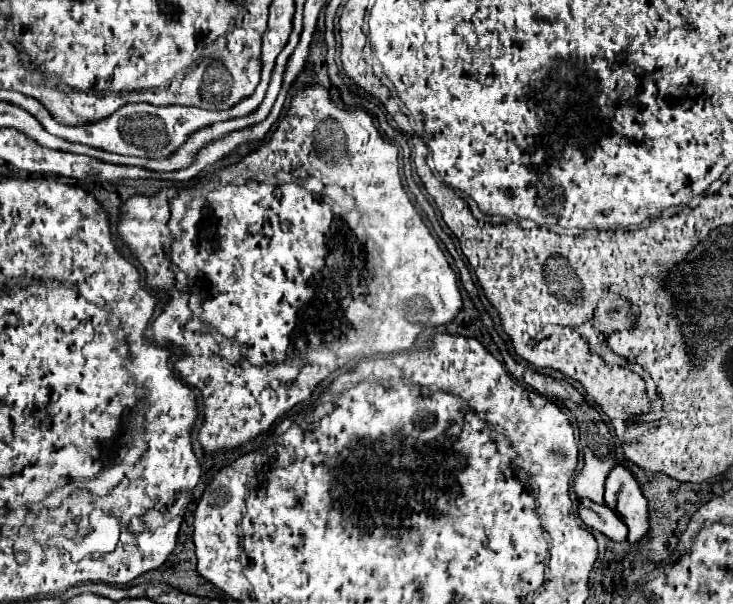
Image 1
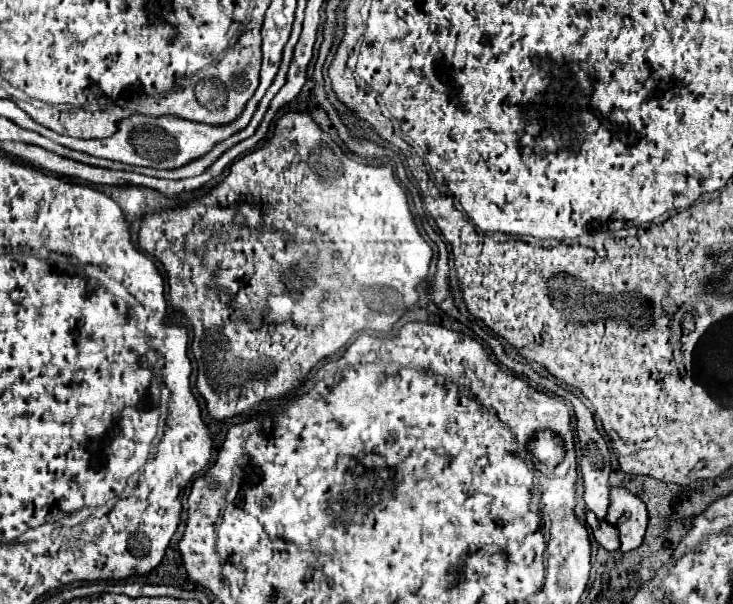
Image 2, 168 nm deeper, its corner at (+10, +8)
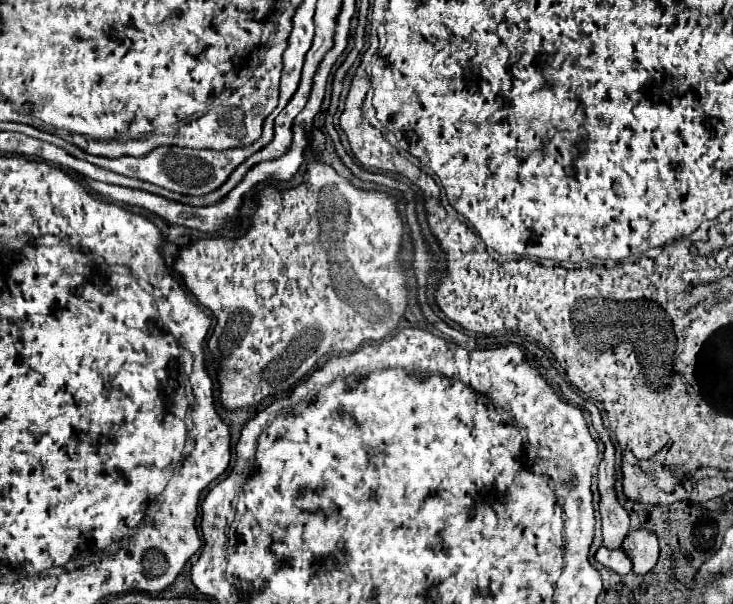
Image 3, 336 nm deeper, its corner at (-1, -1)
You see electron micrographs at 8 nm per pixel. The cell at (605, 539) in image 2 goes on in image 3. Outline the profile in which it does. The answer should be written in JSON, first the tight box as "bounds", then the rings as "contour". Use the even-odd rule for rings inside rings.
{"bounds":[595,545,631,575],"contour":[[[601,545],[597,549],[597,553],[595,553],[595,559],[601,565],[617,571],[619,575],[627,575],[631,571],[631,559],[627,559],[627,555],[623,555],[623,549],[621,547],[617,551],[607,551],[607,547]]]}

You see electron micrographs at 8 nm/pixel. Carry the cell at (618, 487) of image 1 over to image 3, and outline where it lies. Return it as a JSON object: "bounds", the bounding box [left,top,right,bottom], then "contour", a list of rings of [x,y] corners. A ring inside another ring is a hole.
{"bounds":[621,529,659,575],"contour":[[[635,529],[621,545],[629,559],[633,561],[633,573],[645,575],[649,569],[655,567],[659,557],[659,541],[651,531]]]}

